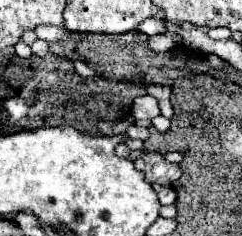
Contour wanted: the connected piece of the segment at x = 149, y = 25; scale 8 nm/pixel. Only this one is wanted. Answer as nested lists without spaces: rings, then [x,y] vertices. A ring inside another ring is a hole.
[[[150,18],[150,20],[144,20],[138,24],[138,32],[146,34],[146,36],[154,36],[154,34],[162,34],[166,30],[166,26],[162,26],[164,22],[160,18]]]

